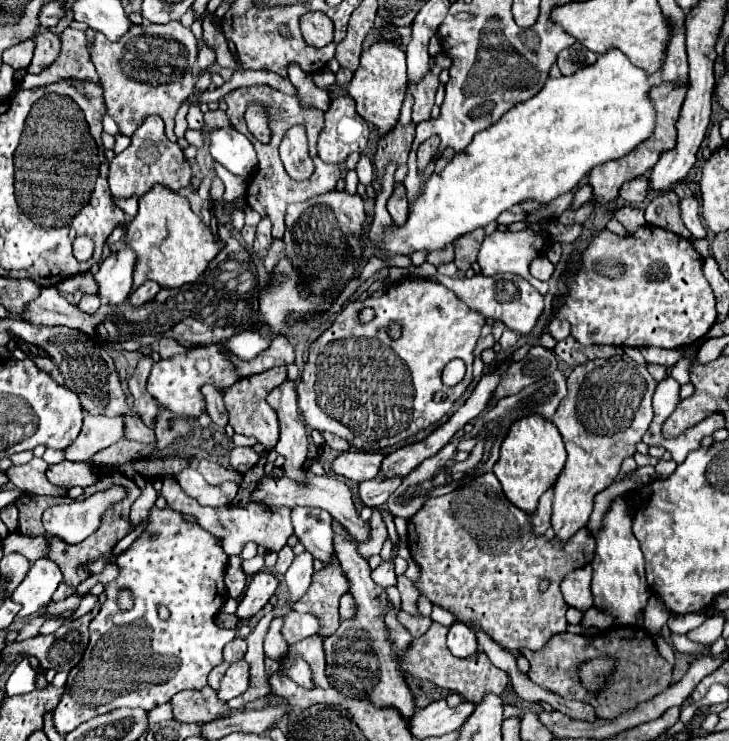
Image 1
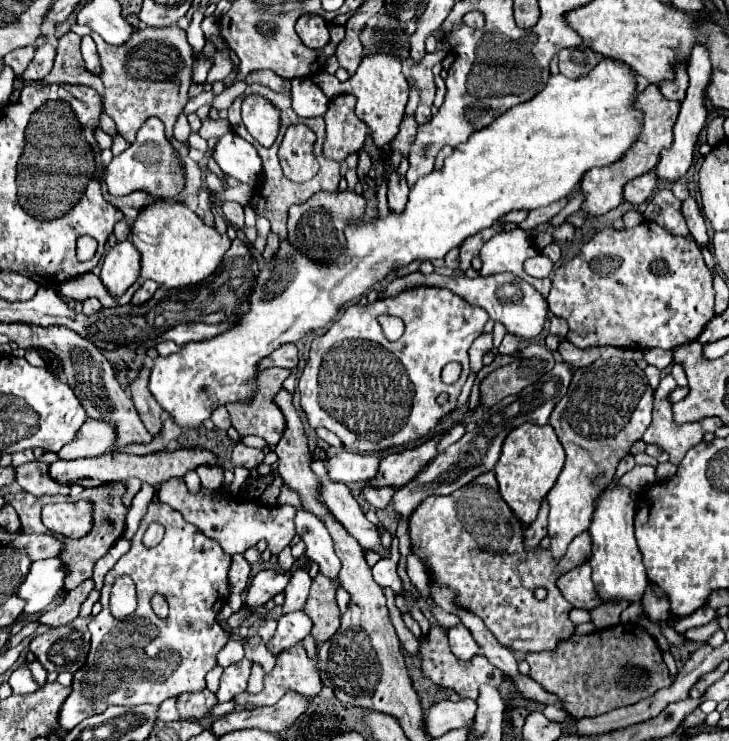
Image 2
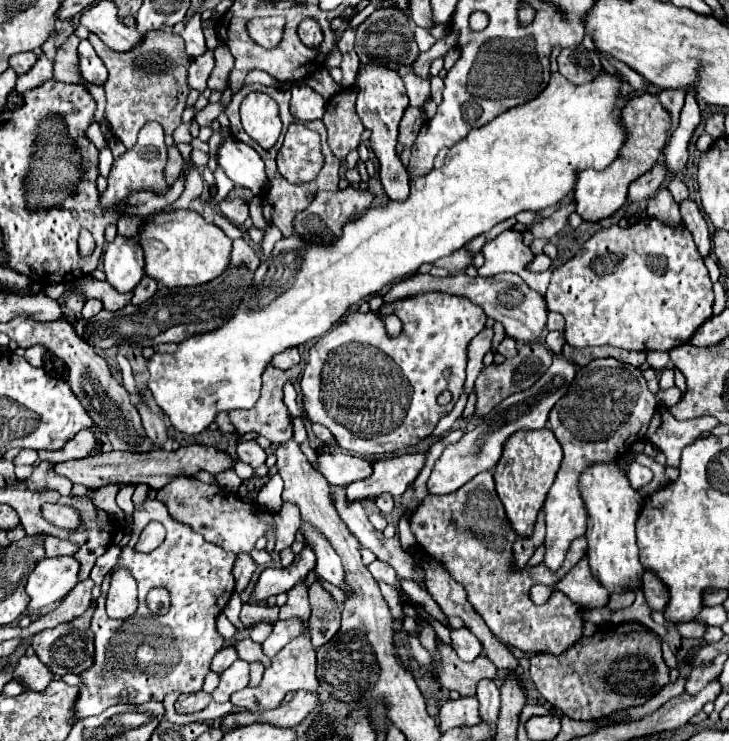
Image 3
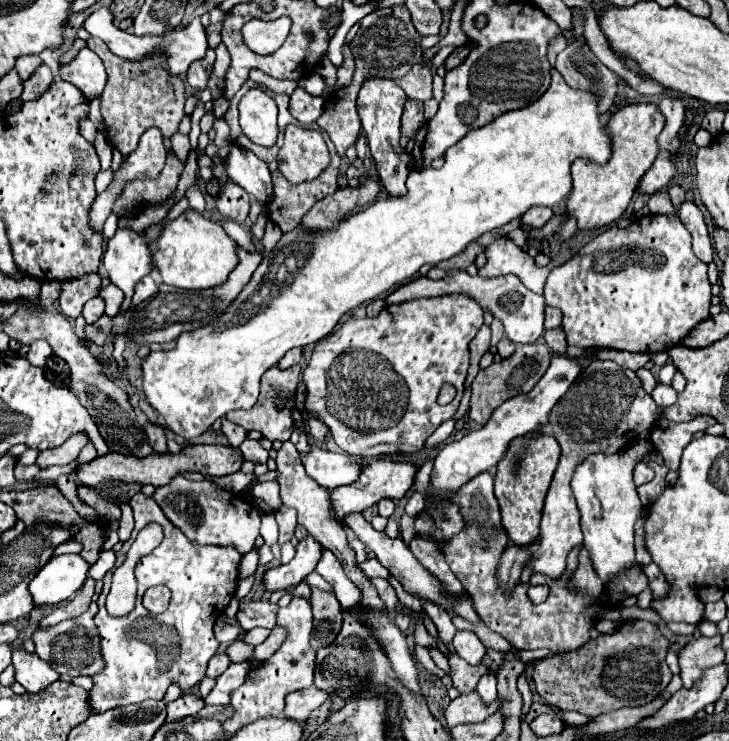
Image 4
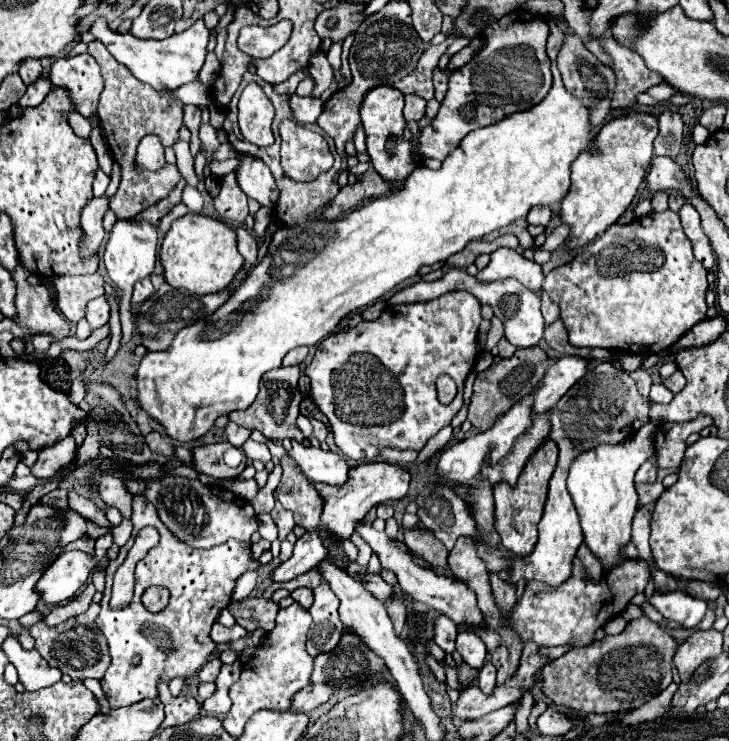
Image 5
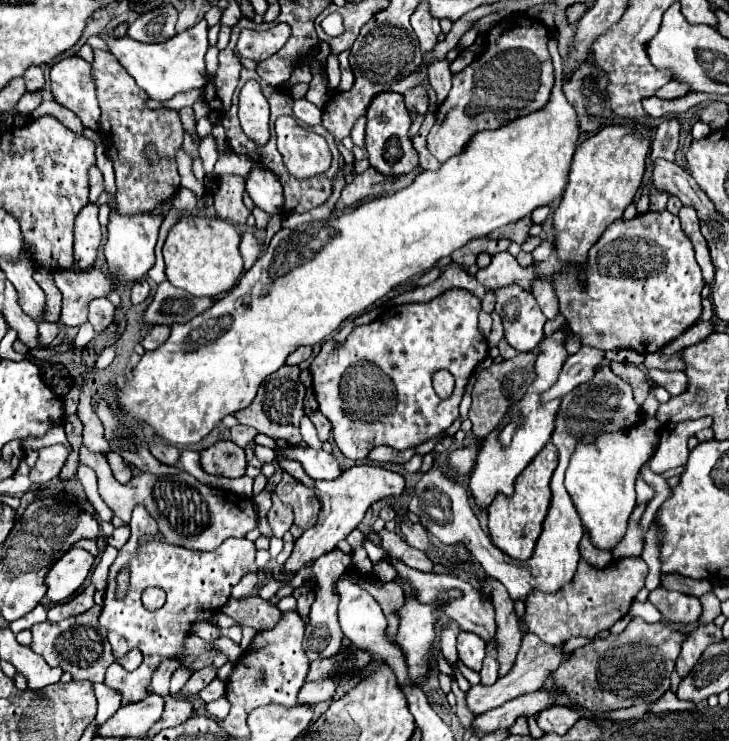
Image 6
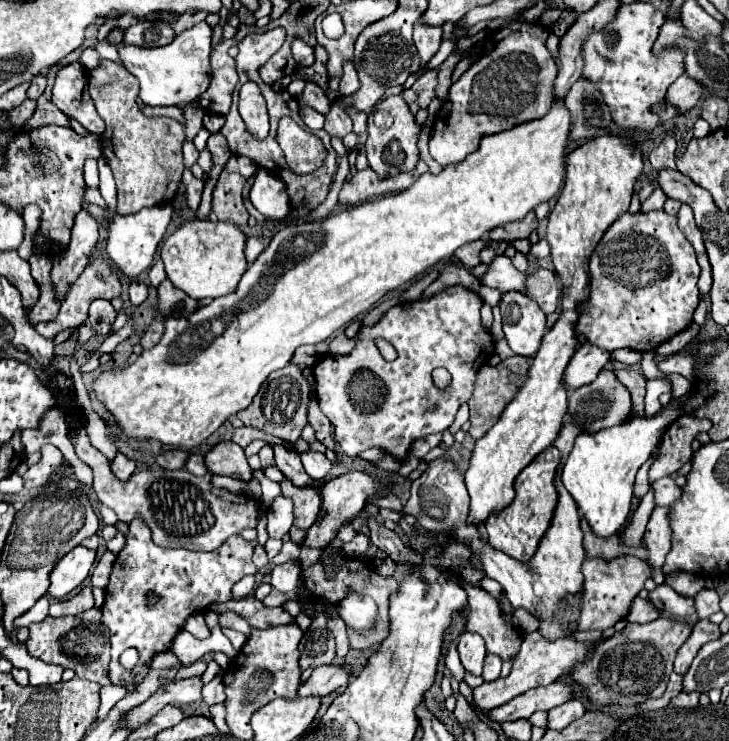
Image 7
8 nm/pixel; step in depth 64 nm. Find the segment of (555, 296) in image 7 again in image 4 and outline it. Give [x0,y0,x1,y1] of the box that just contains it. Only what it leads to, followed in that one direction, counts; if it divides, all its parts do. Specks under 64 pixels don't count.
[544,306,562,330]

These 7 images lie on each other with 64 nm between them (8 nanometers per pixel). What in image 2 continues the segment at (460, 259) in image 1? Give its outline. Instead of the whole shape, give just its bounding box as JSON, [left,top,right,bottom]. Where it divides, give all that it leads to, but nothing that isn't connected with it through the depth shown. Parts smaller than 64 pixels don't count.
[460,222,502,270]

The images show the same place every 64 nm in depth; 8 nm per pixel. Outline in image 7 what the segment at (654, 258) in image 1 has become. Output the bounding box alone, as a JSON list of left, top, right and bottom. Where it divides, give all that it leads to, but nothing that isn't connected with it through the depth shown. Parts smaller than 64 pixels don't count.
[576,210,700,352]

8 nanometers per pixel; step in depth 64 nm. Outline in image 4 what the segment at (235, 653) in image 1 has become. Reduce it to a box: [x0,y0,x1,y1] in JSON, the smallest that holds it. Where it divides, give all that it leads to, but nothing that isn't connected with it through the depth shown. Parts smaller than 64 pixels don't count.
[206,652,230,678]

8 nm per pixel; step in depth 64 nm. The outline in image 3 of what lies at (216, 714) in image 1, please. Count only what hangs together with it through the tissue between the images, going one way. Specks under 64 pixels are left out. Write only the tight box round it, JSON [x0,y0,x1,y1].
[174,692,212,714]

